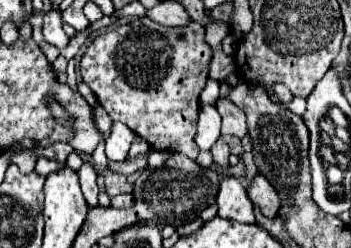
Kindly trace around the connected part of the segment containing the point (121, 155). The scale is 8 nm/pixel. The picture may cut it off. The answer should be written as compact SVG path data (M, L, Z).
M113 123L111 135L105 139L105 153L109 161L125 161L131 141L133 141L135 133L123 125L123 123Z

